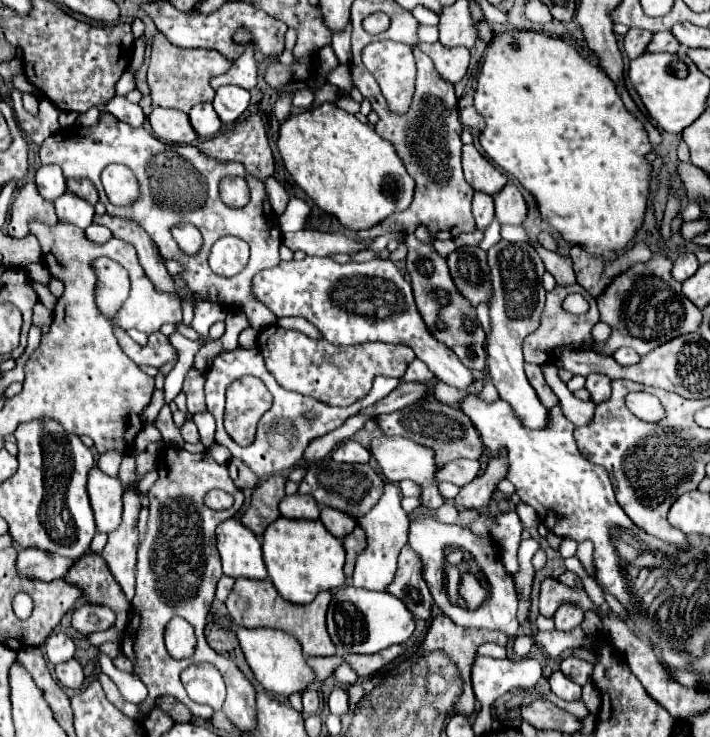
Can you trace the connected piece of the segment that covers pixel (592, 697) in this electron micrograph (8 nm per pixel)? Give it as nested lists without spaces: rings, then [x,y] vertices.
[[[588,682],[586,687],[584,687],[584,695],[582,695],[582,701],[586,703],[588,711],[590,711],[592,715],[596,715],[598,707],[600,707],[600,693],[598,693],[598,689],[594,687],[593,682]]]

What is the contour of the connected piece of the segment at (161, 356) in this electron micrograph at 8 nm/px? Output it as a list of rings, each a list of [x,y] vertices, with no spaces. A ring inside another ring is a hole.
[[[116,329],[118,343],[122,351],[136,363],[136,365],[152,365],[152,367],[162,367],[166,363],[174,363],[178,359],[176,349],[172,347],[170,339],[156,331],[148,338],[148,345],[139,345],[130,339],[130,335],[124,329]]]

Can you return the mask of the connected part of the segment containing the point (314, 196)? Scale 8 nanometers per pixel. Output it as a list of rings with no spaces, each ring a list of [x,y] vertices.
[[[322,103],[318,107],[312,107],[300,115],[290,115],[282,125],[280,125],[280,131],[278,131],[278,151],[280,151],[280,157],[284,161],[284,167],[286,171],[292,175],[292,179],[306,191],[306,195],[324,211],[324,213],[330,213],[330,215],[336,215],[340,219],[342,225],[354,229],[354,231],[360,231],[360,229],[368,229],[372,225],[376,225],[378,221],[384,221],[386,217],[390,217],[392,213],[396,211],[404,211],[410,203],[412,203],[412,193],[414,193],[414,179],[406,173],[400,157],[394,153],[394,145],[388,145],[388,141],[384,141],[370,125],[366,123],[360,123],[354,115],[346,113],[344,109],[340,109],[336,103]]]

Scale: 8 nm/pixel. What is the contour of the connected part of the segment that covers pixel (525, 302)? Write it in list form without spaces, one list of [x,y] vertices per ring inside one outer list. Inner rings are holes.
[[[500,241],[488,249],[490,275],[494,285],[494,301],[490,303],[492,333],[487,339],[487,369],[499,398],[510,403],[510,407],[520,413],[518,421],[528,429],[542,429],[550,423],[550,411],[538,401],[534,387],[524,375],[522,341],[528,333],[538,327],[538,319],[544,305],[544,263],[538,253],[528,243]]]

